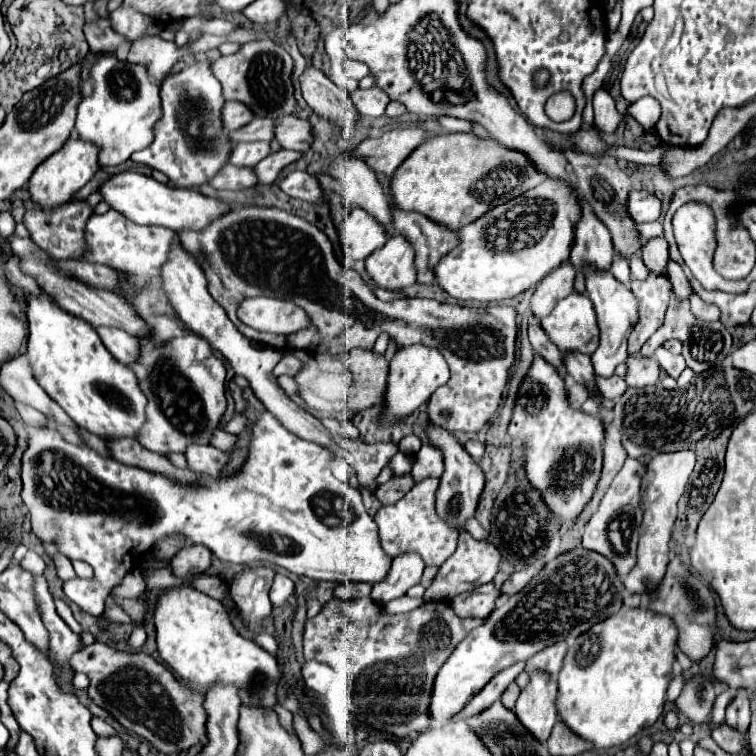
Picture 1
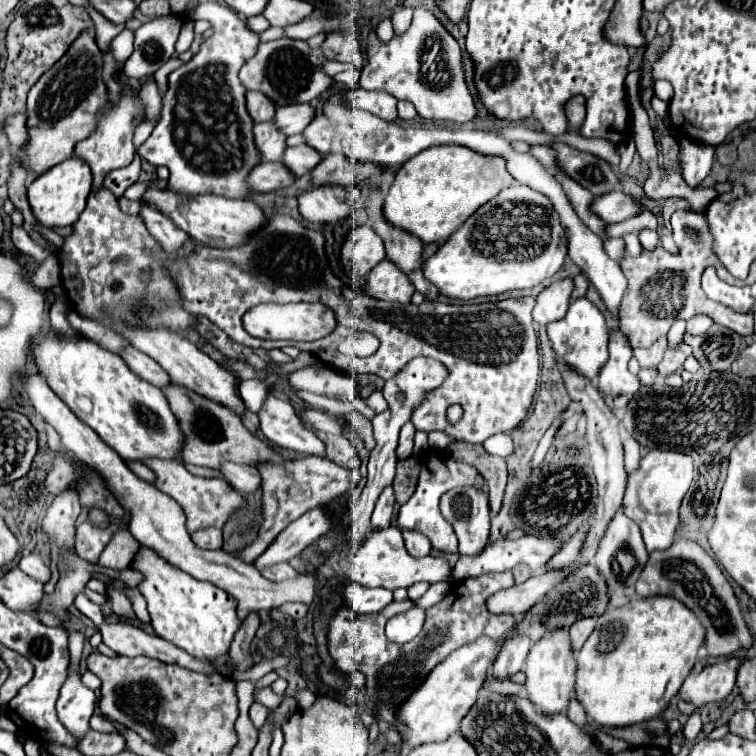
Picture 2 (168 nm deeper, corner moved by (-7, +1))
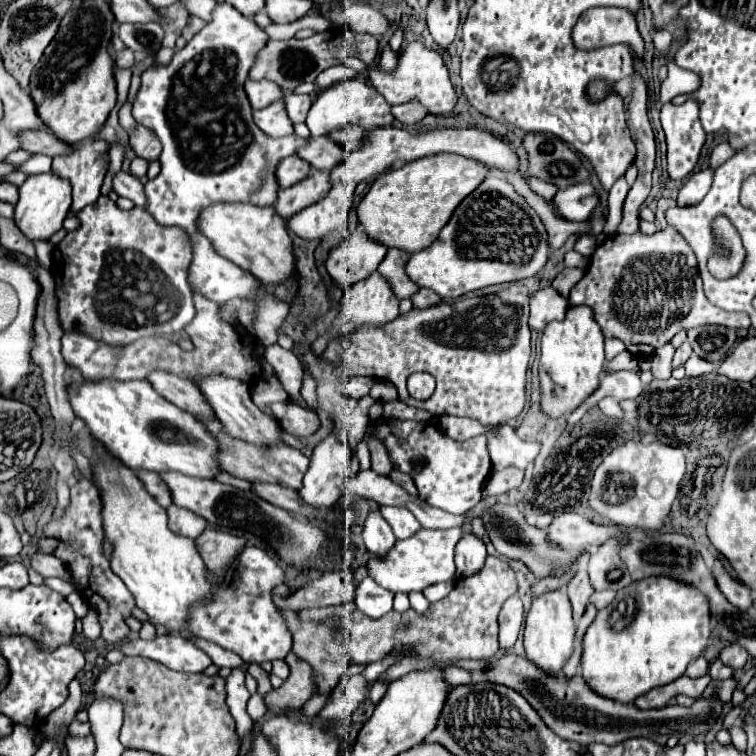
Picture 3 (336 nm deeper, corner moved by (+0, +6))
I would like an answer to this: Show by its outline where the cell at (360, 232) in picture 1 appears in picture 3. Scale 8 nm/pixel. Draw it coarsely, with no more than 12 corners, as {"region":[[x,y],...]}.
{"region":[[356,230],[330,252],[326,270],[342,288],[372,274],[384,244]]}

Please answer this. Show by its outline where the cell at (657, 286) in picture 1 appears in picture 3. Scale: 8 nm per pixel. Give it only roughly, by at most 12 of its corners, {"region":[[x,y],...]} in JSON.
{"region":[[672,226],[606,238],[568,302],[656,350],[680,328],[750,328],[710,304]]}

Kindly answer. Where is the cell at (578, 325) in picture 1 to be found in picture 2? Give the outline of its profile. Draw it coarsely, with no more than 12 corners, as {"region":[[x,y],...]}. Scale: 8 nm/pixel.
{"region":[[575,299],[547,335],[557,359],[587,379],[607,363],[603,313]]}

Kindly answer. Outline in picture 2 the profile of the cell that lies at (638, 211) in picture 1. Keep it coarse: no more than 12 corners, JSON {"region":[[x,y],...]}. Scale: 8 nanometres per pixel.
{"region":[[619,189],[589,205],[603,223],[619,223],[641,211],[639,201]]}

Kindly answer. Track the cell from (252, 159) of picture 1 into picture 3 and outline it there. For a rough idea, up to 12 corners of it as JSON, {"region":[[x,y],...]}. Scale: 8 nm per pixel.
{"region":[[282,100],[256,110],[254,122],[270,138],[292,134]]}

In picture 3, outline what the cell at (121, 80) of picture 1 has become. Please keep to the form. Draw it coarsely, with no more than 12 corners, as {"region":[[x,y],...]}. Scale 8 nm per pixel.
{"region":[[82,142],[52,170],[72,182],[72,210],[96,202],[108,142]]}

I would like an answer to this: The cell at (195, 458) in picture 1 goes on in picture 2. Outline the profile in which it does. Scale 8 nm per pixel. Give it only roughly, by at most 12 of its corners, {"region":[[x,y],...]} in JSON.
{"region":[[225,463],[221,473],[239,493],[261,489],[261,475],[251,465]]}

